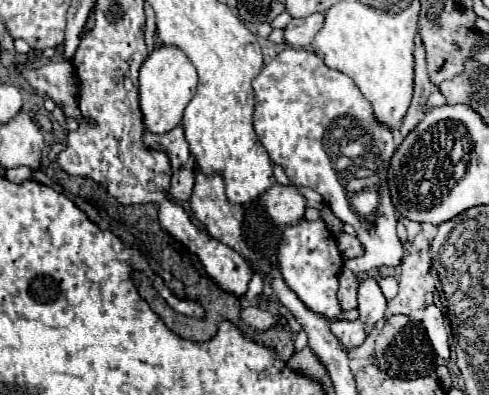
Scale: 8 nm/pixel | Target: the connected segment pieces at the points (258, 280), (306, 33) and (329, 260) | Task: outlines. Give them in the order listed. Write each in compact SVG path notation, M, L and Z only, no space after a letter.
M253 274L251 282L249 282L249 290L245 292L243 298L247 298L247 300L255 300L255 296L261 294L261 290L263 290L263 278L261 278L259 274Z
M311 14L307 18L291 20L285 28L285 42L293 48L303 48L313 44L315 34L323 28L323 14Z
M299 220L299 224L283 230L281 240L283 242L279 244L279 270L287 286L305 302L305 306L325 318L355 320L359 316L357 310L343 312L337 304L337 272L333 272L333 266L343 266L343 258L325 222Z

